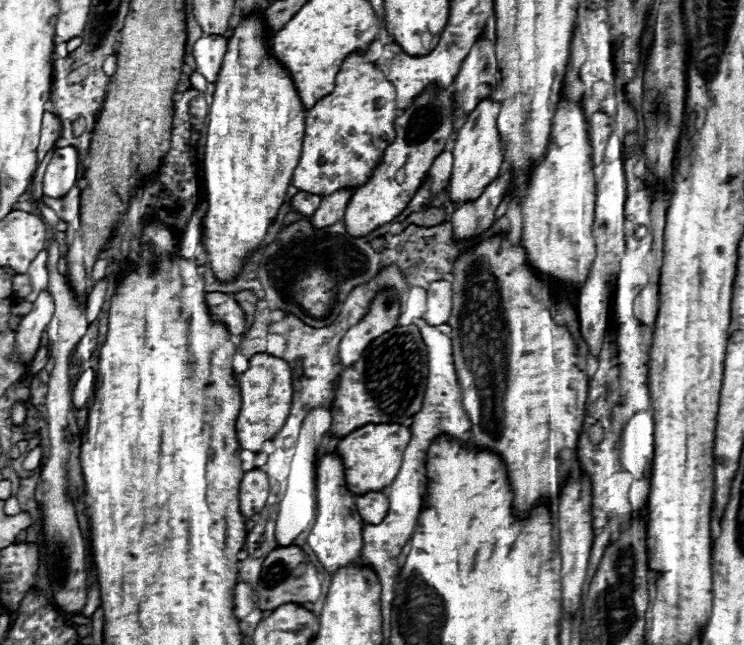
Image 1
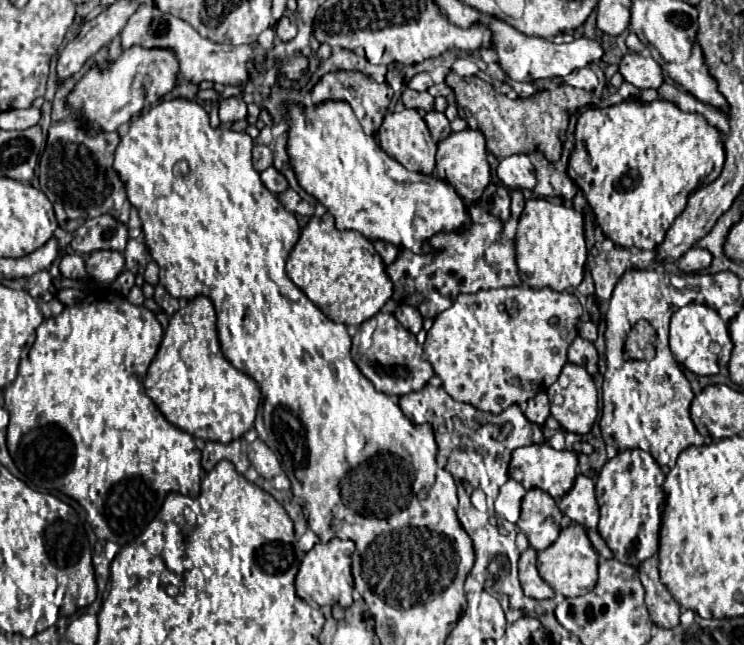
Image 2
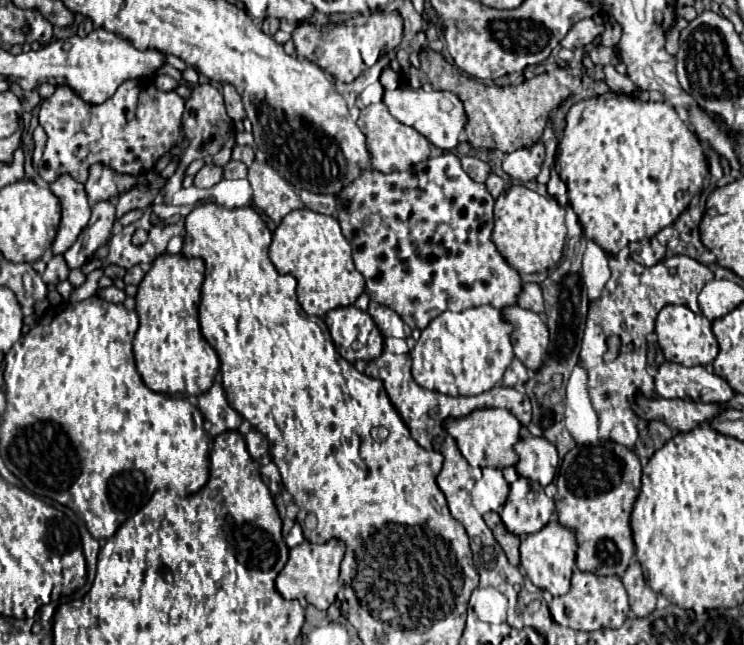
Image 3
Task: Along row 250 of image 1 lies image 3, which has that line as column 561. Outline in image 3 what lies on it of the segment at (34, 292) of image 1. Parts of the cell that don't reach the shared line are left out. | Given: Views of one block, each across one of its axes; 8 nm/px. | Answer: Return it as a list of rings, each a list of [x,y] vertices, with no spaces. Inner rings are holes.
[[[584,18],[584,20],[576,22],[576,24],[568,30],[568,34],[562,38],[560,46],[574,50],[574,48],[578,48],[578,46],[592,44],[592,40],[594,40],[596,36],[600,36],[600,34],[602,34],[602,26],[598,26],[592,18]]]

